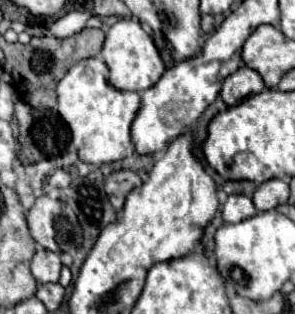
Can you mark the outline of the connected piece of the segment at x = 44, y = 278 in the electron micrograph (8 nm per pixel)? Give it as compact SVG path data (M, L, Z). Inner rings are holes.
M36 247L34 259L32 259L32 275L38 283L50 283L50 281L58 281L60 277L60 257L58 253L52 253L48 249L40 249Z

